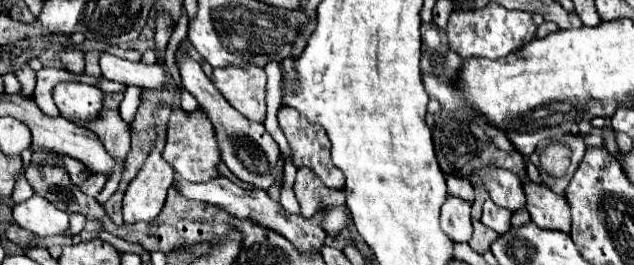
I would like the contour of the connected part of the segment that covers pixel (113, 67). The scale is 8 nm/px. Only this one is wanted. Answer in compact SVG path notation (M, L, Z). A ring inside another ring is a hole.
M103 52L99 64L101 64L101 74L107 80L113 80L113 82L119 82L125 86L163 90L163 88L167 88L167 82L169 82L169 74L159 62L149 66L143 62L129 62L119 56Z

